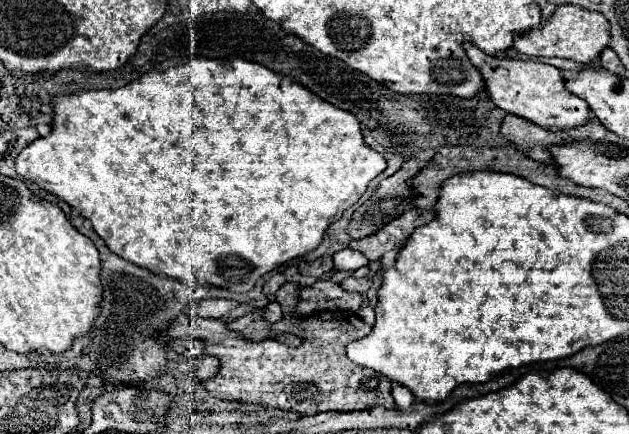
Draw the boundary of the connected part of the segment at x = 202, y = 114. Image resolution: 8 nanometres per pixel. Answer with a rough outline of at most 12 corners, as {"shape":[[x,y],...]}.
{"shape":[[242,57],[56,95],[18,175],[248,293],[386,169]]}

